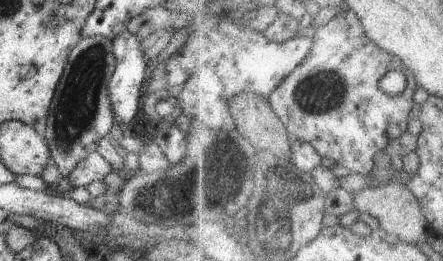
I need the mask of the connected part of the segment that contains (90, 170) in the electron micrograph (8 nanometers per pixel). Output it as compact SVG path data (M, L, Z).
M97 151L87 155L70 172L65 184L68 189L85 187L92 181L102 181L112 171L112 165L106 161Z

